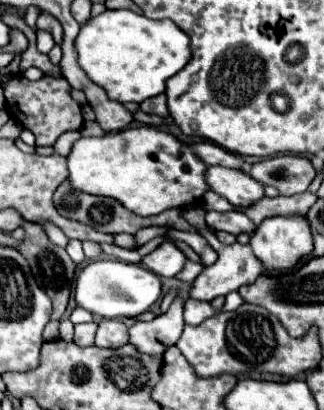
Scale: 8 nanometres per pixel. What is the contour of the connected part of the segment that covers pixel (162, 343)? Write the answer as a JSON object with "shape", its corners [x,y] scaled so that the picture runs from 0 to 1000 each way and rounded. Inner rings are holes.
{"shape":[[[543,722],[519,761],[488,766],[457,785],[414,785],[401,795],[401,834],[432,849],[432,859],[463,859],[500,868],[500,859],[543,839],[568,800],[568,722]]]}

